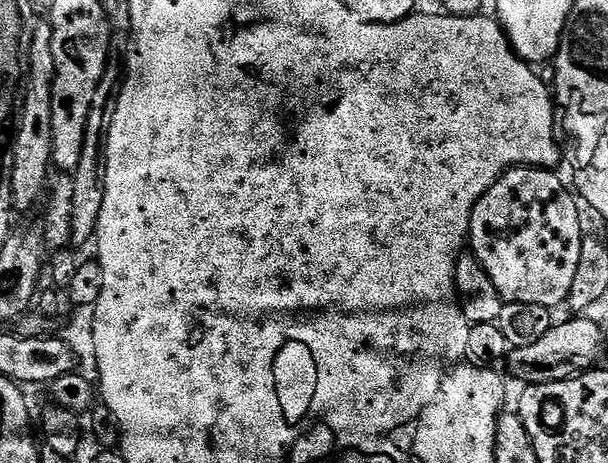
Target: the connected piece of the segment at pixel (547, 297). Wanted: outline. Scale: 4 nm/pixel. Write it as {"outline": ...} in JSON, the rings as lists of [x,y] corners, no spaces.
{"outline":[[[511,167],[485,191],[472,209],[468,247],[480,265],[484,265],[484,273],[492,277],[492,285],[496,285],[503,304],[526,302],[561,308],[570,296],[572,281],[576,281],[576,265],[580,265],[580,245],[584,238],[582,215],[578,212],[580,203],[571,188],[566,188],[561,177],[554,174],[558,173],[541,167]]]}

